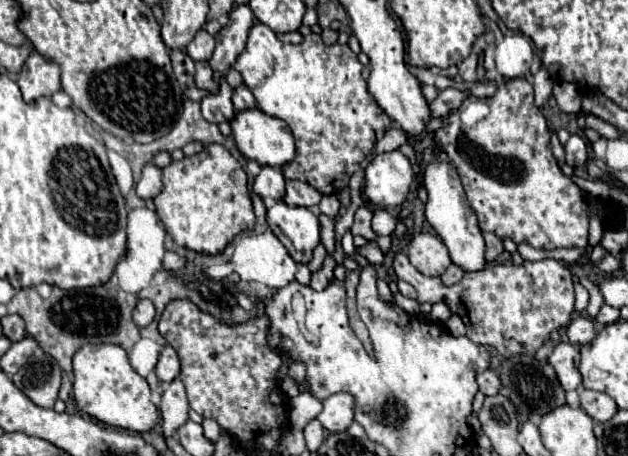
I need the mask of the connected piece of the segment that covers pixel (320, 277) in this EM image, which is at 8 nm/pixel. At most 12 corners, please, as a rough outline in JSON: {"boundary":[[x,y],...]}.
{"boundary":[[326,257],[312,273],[310,287],[322,289],[334,279],[336,261]]}

